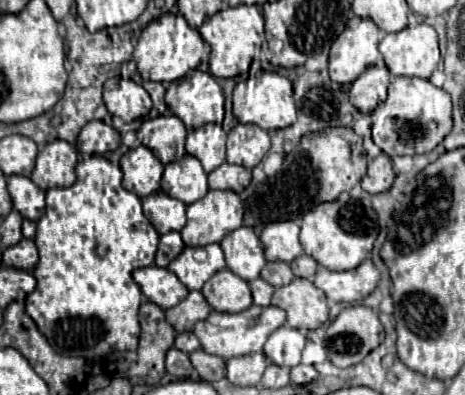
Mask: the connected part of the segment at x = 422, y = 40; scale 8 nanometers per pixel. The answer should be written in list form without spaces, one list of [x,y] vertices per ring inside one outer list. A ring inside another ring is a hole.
[[[425,22],[407,26],[401,32],[387,34],[379,52],[393,76],[429,78],[439,64],[437,32]]]

